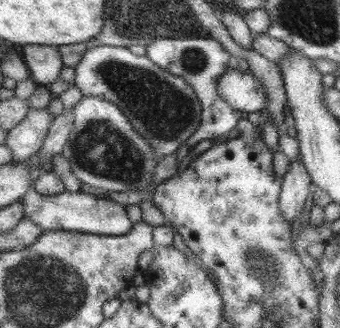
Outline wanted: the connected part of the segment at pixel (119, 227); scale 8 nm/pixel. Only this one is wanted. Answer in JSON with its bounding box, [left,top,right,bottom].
[23,187,134,234]

